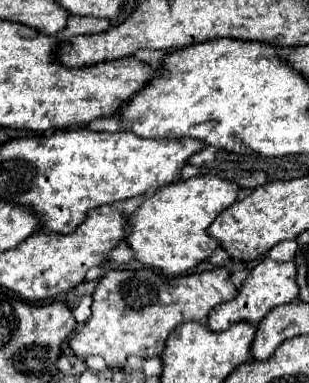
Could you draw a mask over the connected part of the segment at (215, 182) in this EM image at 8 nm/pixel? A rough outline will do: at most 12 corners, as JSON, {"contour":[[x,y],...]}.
{"contour":[[163,185],[127,217],[139,263],[165,275],[207,259],[207,227],[239,187]]}

